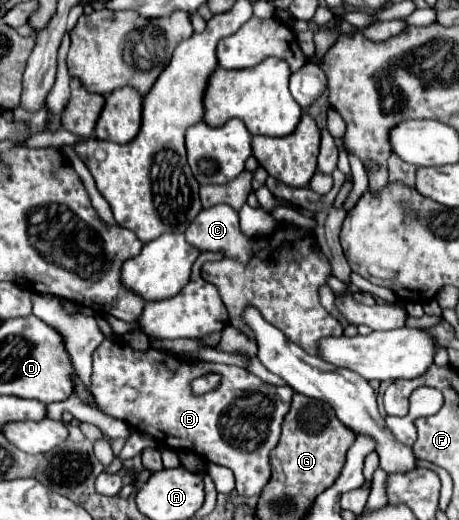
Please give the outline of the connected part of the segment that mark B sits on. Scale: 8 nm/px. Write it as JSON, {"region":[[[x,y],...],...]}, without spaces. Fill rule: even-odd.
{"region":[[[104,339],[102,345],[92,355],[92,395],[98,403],[98,409],[102,409],[106,415],[112,415],[116,419],[126,421],[134,429],[152,435],[160,445],[168,445],[170,449],[190,449],[200,457],[206,457],[206,461],[224,465],[232,469],[236,477],[236,491],[244,497],[260,495],[266,483],[270,481],[270,465],[268,465],[268,451],[272,451],[278,445],[280,439],[280,423],[284,415],[288,413],[290,401],[292,401],[292,389],[286,387],[274,387],[264,381],[260,381],[256,375],[248,373],[242,367],[234,365],[220,365],[220,363],[186,363],[180,357],[174,357],[170,353],[148,349],[148,351],[134,351],[124,341],[110,341]],[[202,371],[218,371],[222,375],[222,381],[218,389],[196,395],[192,393],[192,381],[202,375]]]}

